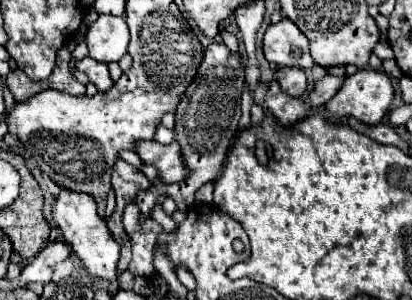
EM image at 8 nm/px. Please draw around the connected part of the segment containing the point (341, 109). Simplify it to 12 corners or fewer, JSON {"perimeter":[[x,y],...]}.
{"perimeter":[[359,69],[325,105],[377,125],[393,101],[385,71]]}

